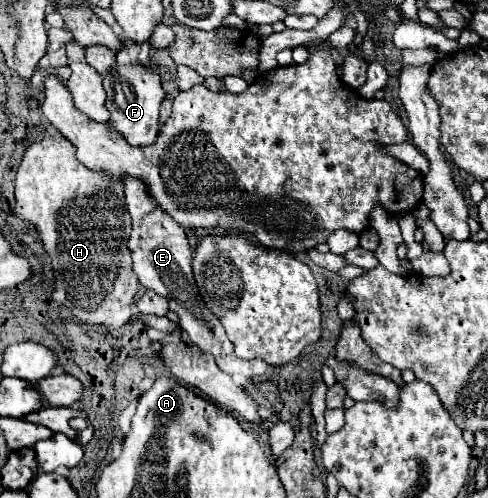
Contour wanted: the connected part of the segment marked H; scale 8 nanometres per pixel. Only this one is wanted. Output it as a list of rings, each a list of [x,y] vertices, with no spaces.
[[[54,130],[52,134],[42,134],[42,140],[36,140],[32,142],[24,156],[22,156],[22,164],[18,168],[18,174],[16,174],[16,212],[22,220],[30,222],[38,232],[40,232],[40,238],[52,258],[52,268],[54,268],[54,274],[56,274],[56,286],[54,286],[54,292],[52,292],[52,300],[66,306],[78,320],[82,322],[90,322],[90,324],[106,324],[110,328],[120,328],[124,326],[130,316],[132,316],[132,308],[134,308],[134,294],[138,290],[138,280],[136,280],[136,274],[132,270],[132,250],[126,246],[126,240],[128,240],[128,232],[130,232],[130,220],[128,220],[128,212],[126,212],[126,196],[124,196],[124,184],[120,184],[122,180],[106,174],[106,172],[100,172],[100,170],[90,170],[86,168],[78,158],[76,158],[76,148],[74,144],[64,138],[58,130]]]

